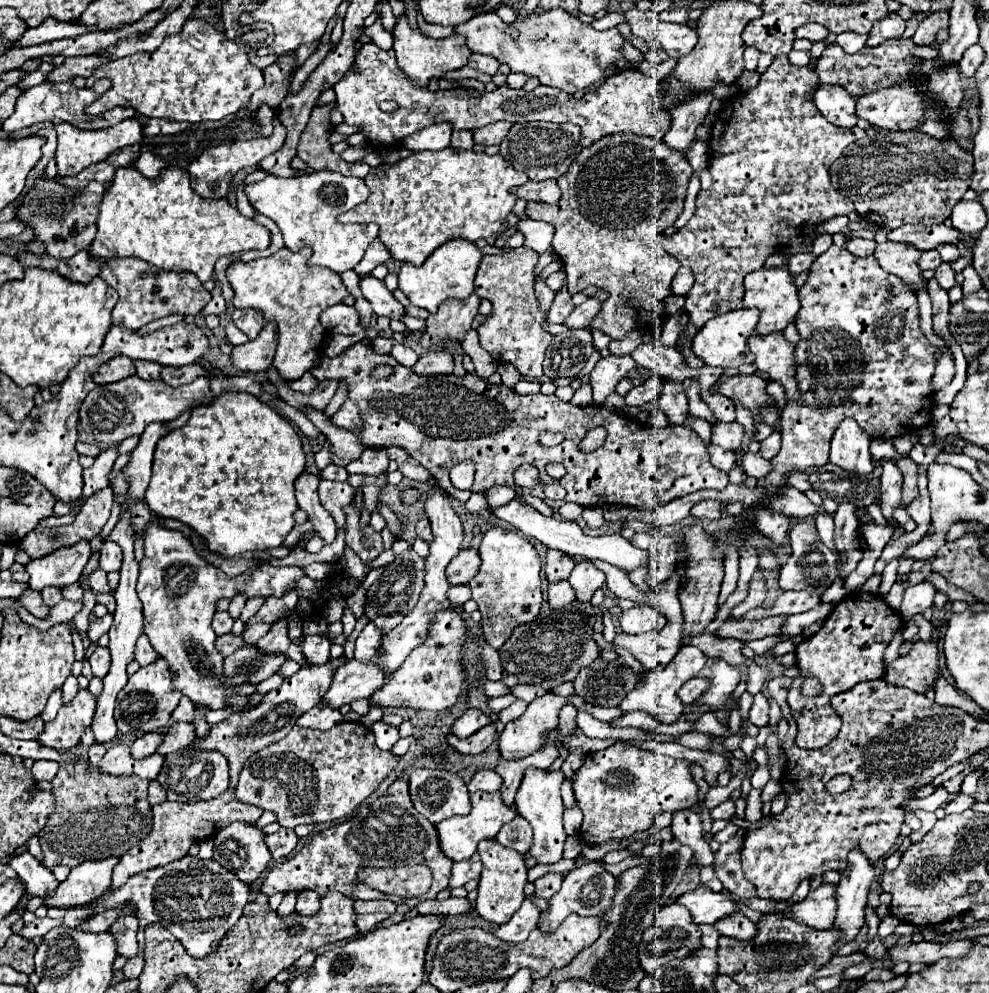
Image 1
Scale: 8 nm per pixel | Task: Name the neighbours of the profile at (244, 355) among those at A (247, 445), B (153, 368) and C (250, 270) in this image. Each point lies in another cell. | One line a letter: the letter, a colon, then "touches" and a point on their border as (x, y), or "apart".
A: apart
B: apart
C: touches (276, 338)

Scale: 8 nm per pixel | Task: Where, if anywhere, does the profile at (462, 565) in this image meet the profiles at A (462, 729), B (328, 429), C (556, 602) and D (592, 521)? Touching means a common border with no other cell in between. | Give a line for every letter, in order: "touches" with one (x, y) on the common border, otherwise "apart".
A: apart
B: apart
C: apart
D: apart

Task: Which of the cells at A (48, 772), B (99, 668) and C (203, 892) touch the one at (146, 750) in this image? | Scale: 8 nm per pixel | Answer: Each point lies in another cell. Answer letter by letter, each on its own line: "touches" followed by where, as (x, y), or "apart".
A: apart
B: apart
C: apart

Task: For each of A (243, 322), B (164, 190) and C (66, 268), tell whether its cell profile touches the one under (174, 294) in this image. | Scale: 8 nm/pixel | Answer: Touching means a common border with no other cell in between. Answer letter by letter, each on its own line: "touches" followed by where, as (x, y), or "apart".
A: apart
B: touches (156, 266)
C: touches (102, 268)

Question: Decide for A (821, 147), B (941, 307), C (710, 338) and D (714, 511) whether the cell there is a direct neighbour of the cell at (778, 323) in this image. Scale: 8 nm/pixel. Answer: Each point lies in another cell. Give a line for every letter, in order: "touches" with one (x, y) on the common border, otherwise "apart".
A: touches (743, 284)
B: apart
C: touches (759, 314)
D: apart

